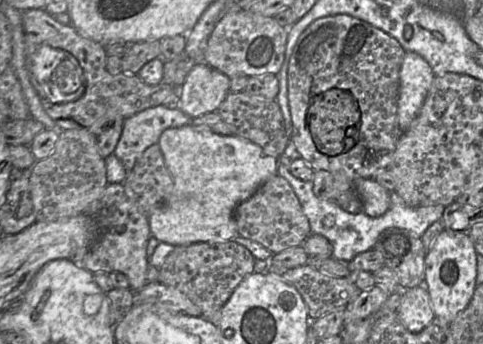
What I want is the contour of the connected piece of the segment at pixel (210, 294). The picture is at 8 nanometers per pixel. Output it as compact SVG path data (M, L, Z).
M233 240L175 246L159 268L159 282L184 293L201 309L203 317L218 326L221 309L243 279L254 272L254 263L251 252Z

